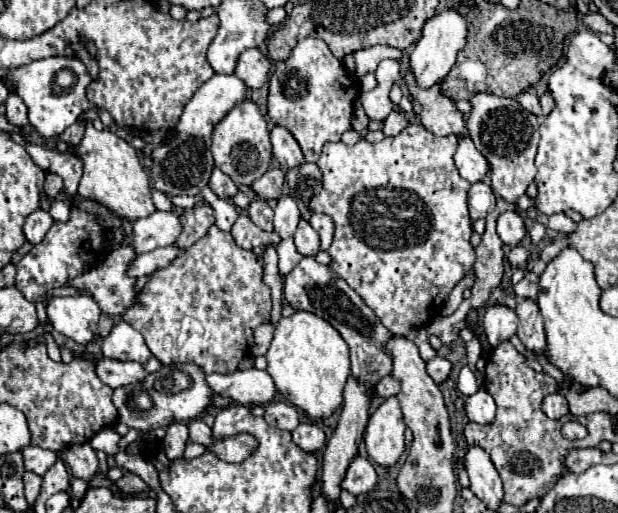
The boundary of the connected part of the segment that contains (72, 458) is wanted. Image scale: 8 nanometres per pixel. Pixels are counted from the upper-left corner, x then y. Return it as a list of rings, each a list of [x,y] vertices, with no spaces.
[[[89,442],[71,446],[65,454],[65,460],[67,460],[73,476],[83,478],[83,480],[91,480],[91,476],[97,472],[97,466],[99,466],[95,450],[89,446]]]

